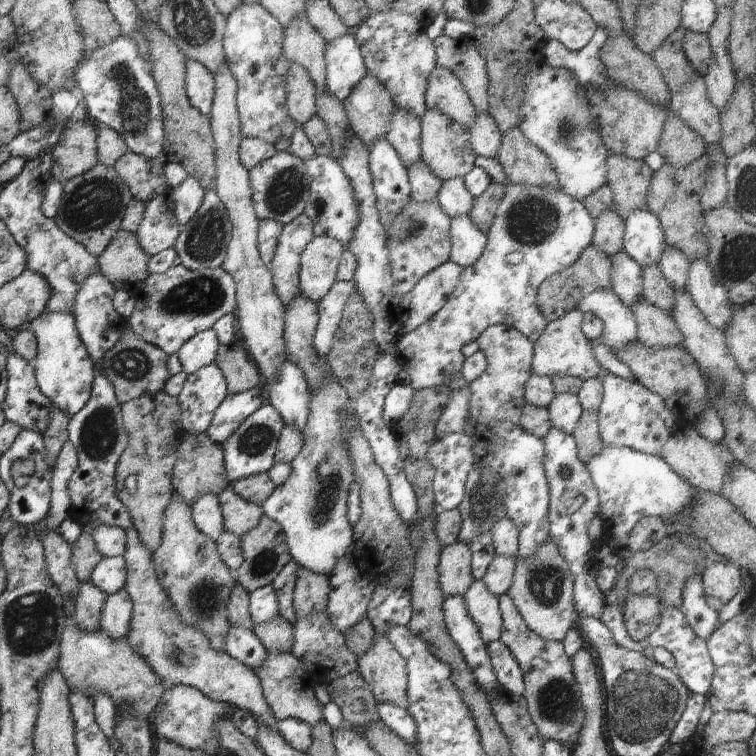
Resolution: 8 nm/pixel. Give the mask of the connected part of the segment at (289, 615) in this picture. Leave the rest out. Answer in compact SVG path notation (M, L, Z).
M290 561L271 582L279 602L278 616L285 618L292 626L298 619L293 607L293 592L299 566L296 561Z

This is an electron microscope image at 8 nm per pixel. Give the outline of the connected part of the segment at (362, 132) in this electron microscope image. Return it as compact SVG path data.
M366 73L342 103L350 130L370 152L373 144L384 139L389 131L396 110L392 97L374 75Z

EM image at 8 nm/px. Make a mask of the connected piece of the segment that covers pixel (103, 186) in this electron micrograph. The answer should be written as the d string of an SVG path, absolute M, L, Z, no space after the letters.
M100 162L85 173L62 183L63 195L54 222L62 232L77 243L83 244L89 253L98 258L121 229L124 212L133 199L130 189L113 166L109 167Z

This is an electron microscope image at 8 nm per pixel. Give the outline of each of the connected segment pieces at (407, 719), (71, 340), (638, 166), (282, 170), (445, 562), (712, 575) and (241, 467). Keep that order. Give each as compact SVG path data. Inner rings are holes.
M377 701L375 705L379 720L388 725L402 740L415 747L417 724L412 715L405 708L391 702Z
M42 313L31 322L30 331L36 335L37 340L37 355L32 364L39 389L52 401L56 409L65 412L70 417L74 416L90 400L95 375L94 363L80 340L74 317L70 313Z
M609 155L607 158L607 184L614 193L614 210L622 219L626 220L635 210L647 209L647 194L654 180L653 171L644 160L637 161L624 155Z
M286 150L277 151L274 156L249 170L252 202L259 220L268 219L287 225L303 214L310 198L311 178L306 169L300 157Z
M457 541L441 548L439 554L439 583L444 596L463 596L475 581L471 573L471 550Z
M709 562L702 572L706 604L716 612L730 602L743 585L740 568L732 562Z
M269 403L256 409L240 426L223 442L224 466L230 483L239 478L250 475L267 473L275 463L278 439L281 435L281 427L285 422L281 420L278 411Z

